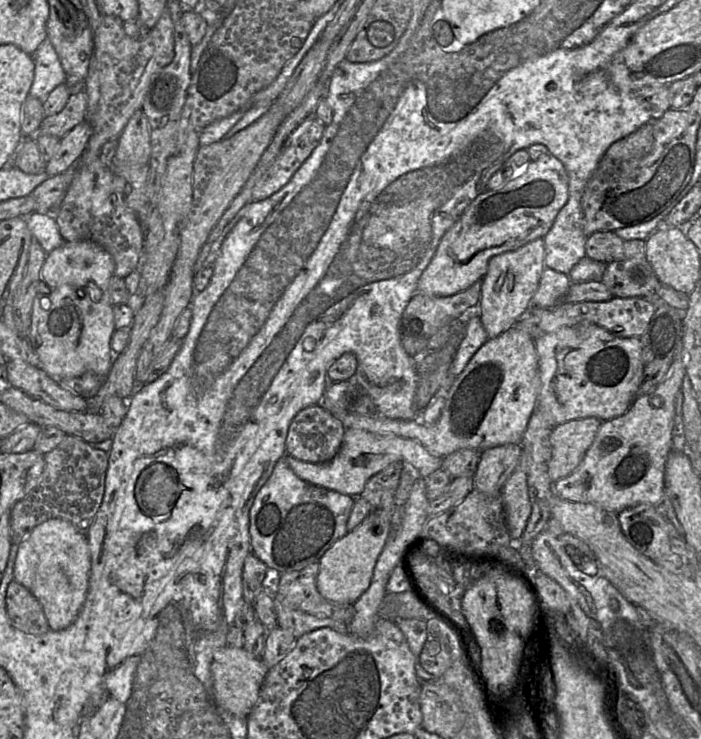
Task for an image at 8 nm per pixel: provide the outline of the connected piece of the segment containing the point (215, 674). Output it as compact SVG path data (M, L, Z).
M225 646L219 649L211 663L213 697L216 704L236 717L247 718L257 703L268 670L261 658L253 656L244 648Z

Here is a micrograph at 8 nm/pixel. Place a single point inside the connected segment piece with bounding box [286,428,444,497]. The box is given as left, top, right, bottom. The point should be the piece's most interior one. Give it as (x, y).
(362, 454)

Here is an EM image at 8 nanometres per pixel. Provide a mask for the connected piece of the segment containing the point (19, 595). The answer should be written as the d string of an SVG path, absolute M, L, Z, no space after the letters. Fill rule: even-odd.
M15 580L7 587L6 611L12 626L23 633L42 635L49 630L39 601Z

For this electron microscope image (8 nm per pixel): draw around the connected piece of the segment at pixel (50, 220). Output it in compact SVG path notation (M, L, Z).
M33 212L25 217L28 228L47 254L65 243L55 215Z

